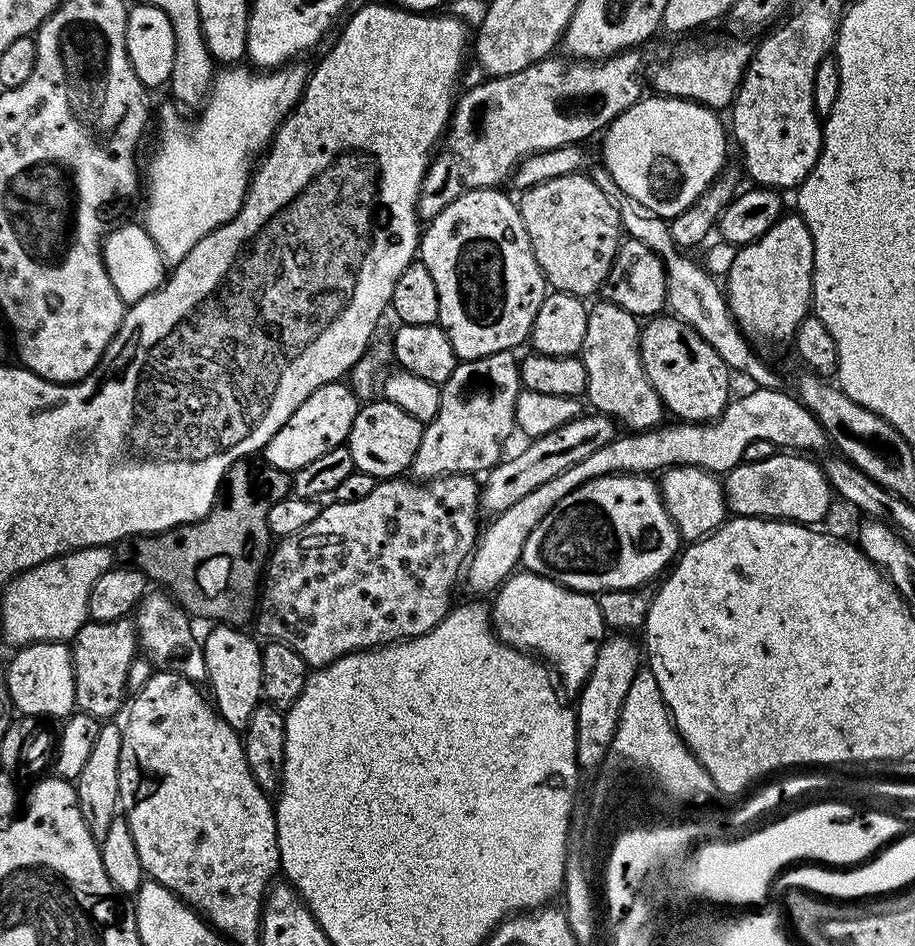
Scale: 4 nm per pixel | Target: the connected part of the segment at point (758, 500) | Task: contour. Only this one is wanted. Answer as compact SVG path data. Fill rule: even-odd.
M777 454L762 462L741 462L723 477L724 500L732 516L758 516L766 520L791 520L794 524L816 526L821 523L834 493L824 476L823 467L804 454Z

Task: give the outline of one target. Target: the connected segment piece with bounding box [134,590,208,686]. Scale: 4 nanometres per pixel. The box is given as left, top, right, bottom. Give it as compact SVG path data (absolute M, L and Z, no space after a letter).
M149 591L134 613L134 623L136 639L145 657L160 666L175 665L181 676L197 686L203 685L207 681L204 649L198 636L192 633L193 621L167 592Z

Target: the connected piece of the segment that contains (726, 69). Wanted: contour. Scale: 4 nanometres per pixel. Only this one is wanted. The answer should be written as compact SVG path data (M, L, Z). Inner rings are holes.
M724 40L721 44L708 44L705 48L684 48L673 54L669 60L664 60L656 69L650 72L650 88L653 93L661 96L673 96L679 100L695 100L713 110L727 109L736 99L736 91L744 81L744 72L748 69L748 62L752 59L753 49L747 48L740 40Z

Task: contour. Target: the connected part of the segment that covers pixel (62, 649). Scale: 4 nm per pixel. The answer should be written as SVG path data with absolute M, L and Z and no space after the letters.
M47 640L41 644L25 644L6 665L8 689L13 709L25 716L64 718L76 708L74 698L74 666L72 649L67 643Z

